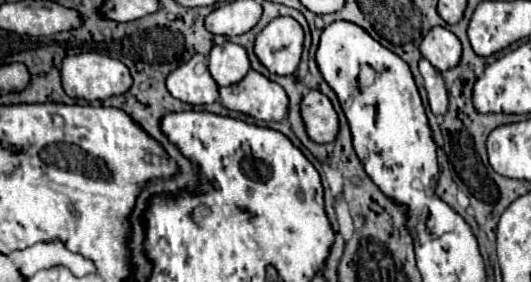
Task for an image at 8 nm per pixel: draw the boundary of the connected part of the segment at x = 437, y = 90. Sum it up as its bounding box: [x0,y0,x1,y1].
[420,60,448,116]

